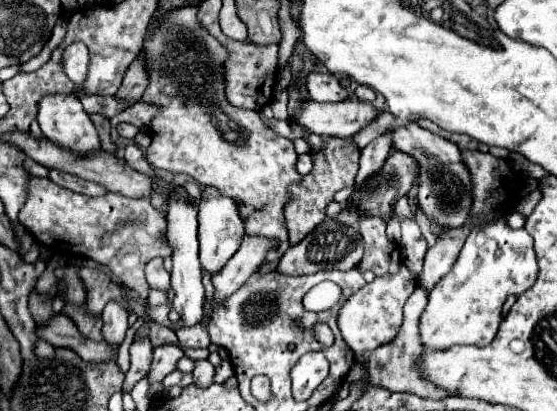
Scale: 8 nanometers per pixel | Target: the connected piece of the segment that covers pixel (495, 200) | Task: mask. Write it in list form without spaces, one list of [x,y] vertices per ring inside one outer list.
[[[461,151],[463,163],[471,173],[471,223],[473,229],[453,265],[453,269],[433,287],[429,293],[429,303],[421,315],[419,329],[421,329],[421,343],[431,349],[443,349],[451,345],[487,345],[495,339],[499,323],[501,323],[501,307],[505,299],[513,293],[525,293],[535,285],[539,265],[533,249],[533,237],[525,229],[511,229],[507,225],[507,213],[499,213],[501,209],[513,209],[513,205],[519,201],[517,193],[517,183],[521,177],[515,173],[511,163],[507,159],[493,157],[491,153],[481,153],[481,151]]]

